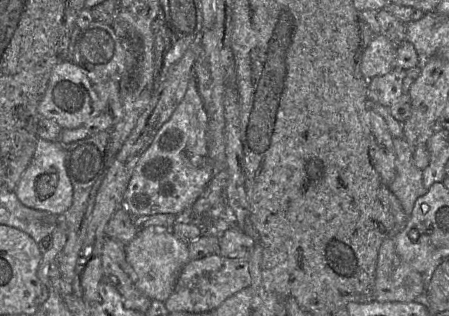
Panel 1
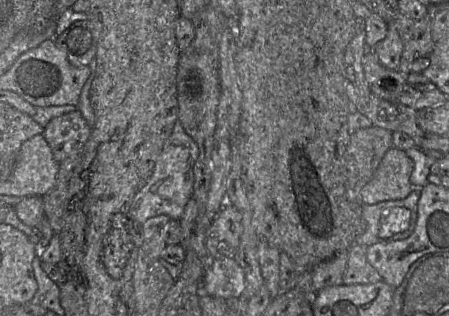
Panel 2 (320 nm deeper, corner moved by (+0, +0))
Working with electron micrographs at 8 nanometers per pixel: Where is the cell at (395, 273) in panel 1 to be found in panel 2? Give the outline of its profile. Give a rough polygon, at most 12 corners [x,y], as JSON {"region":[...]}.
{"region":[[368,246],[348,251],[344,285],[373,284],[381,275],[367,260]]}

